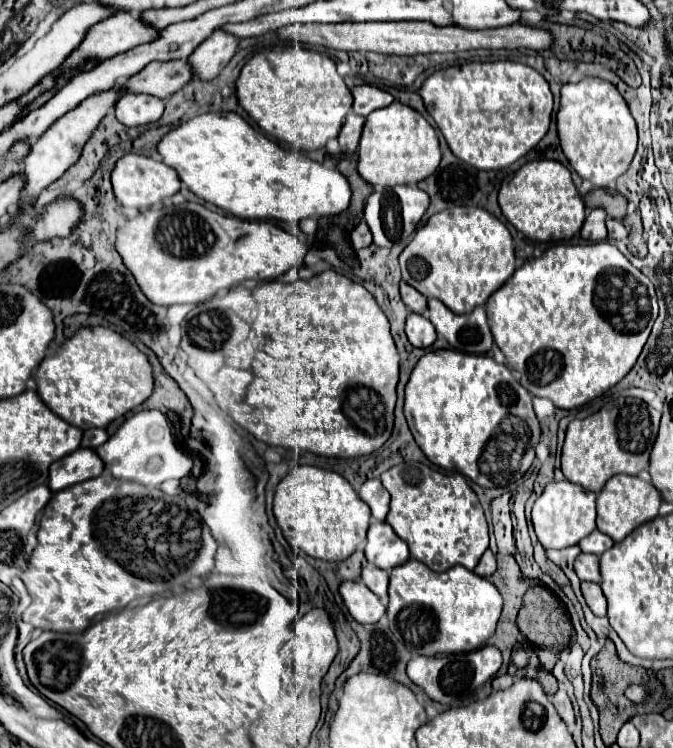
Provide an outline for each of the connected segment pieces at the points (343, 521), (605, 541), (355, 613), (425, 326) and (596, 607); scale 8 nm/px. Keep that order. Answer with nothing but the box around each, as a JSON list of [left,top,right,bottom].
[[274,465,370,561],[578,529,614,555],[338,581,386,623],[406,313,436,349],[580,581,606,617]]

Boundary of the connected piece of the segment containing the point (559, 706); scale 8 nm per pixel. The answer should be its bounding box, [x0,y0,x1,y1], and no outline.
[552,687,575,729]

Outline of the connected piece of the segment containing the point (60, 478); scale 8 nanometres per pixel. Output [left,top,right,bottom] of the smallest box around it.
[50,449,104,491]

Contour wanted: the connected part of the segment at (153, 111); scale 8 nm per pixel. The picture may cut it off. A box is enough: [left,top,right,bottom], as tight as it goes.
[116,93,164,127]

